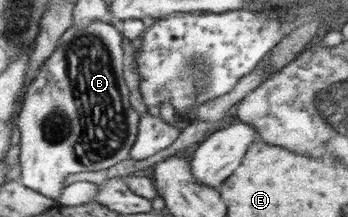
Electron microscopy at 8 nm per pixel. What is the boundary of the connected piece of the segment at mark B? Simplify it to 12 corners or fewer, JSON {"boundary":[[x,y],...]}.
{"boundary":[[72,25],[16,119],[22,185],[129,158],[120,31]]}

